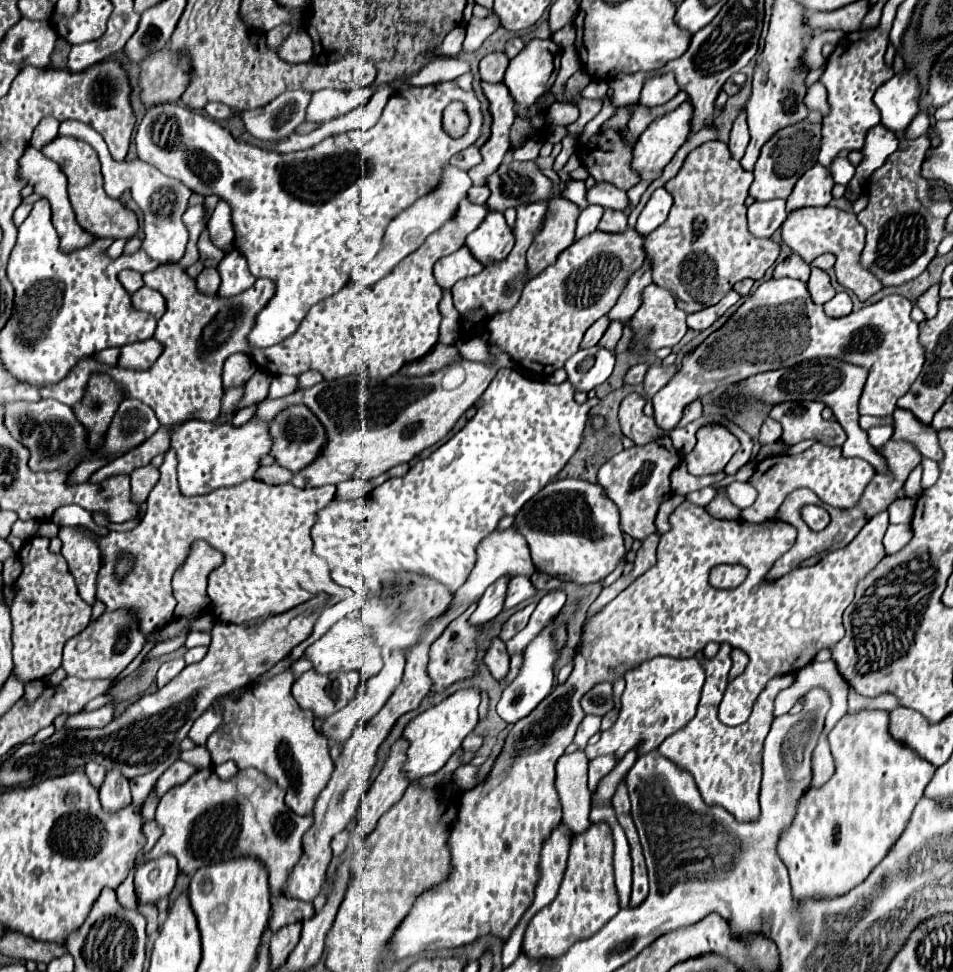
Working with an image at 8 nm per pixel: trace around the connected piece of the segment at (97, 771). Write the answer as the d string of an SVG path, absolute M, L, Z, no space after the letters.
M88 762L84 768L86 768L86 774L88 774L90 782L98 788L98 786L104 782L104 774L106 774L104 766L98 766L96 762Z

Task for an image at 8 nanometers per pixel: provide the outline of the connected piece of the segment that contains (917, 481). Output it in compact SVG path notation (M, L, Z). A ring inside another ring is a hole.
M918 465L909 474L903 489L907 497L916 498L922 493L921 488L922 466Z

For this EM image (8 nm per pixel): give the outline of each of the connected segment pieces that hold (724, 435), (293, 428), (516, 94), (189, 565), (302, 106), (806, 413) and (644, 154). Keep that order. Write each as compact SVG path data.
M716 424L702 426L696 432L696 438L698 442L694 450L686 456L688 472L694 476L716 474L724 470L724 466L740 448L738 438L730 434L724 426L716 426Z
M294 404L280 410L270 422L270 434L272 434L272 456L276 458L276 464L280 464L282 468L288 468L290 472L302 470L312 460L316 460L326 442L322 424L304 404Z
M530 40L522 50L522 54L510 60L510 66L504 76L504 84L510 96L514 98L518 112L524 114L540 94L546 94L550 90L558 74L558 64L560 64L560 54L558 54L558 46L552 40Z
M206 542L192 544L186 564L182 564L172 578L174 596L178 600L176 614L174 614L176 618L202 612L210 606L210 598L206 594L208 574L216 570L220 562L222 562L222 556L218 554L218 550L214 550Z
M294 90L294 92L284 92L280 94L278 98L274 98L270 104L262 106L262 108L254 108L254 110L244 110L244 112L238 112L226 104L220 104L220 102L210 102L204 106L204 112L206 114L238 114L240 120L244 122L244 128L258 140L266 140L266 142L276 142L276 140L282 140L286 136L290 136L294 132L296 126L304 124L306 122L306 108L308 108L308 102L310 102L312 94L306 92L306 90Z
M782 402L780 406L772 406L770 416L782 424L781 439L787 445L798 444L806 438L816 438L818 442L825 442L830 446L842 446L846 440L842 426L836 421L824 420L820 416L822 410L824 410L822 402Z
M686 100L686 102L682 102L676 110L672 110L672 112L668 112L668 114L664 114L662 118L654 120L652 126L648 126L648 128L642 132L642 136L638 138L638 142L636 142L636 146L634 146L634 160L632 160L632 168L640 174L640 178L644 178L644 180L650 178L650 180L654 180L654 178L658 178L658 176L662 174L664 166L672 160L672 156L678 152L678 148L686 142L686 138L688 138L688 134L690 134L692 112L694 112L694 108L692 108L692 104Z

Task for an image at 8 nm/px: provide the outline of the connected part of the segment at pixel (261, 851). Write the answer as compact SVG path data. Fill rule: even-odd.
M202 768L160 798L156 822L162 828L162 836L148 854L138 855L134 868L152 858L172 854L178 860L180 872L194 874L208 864L254 856L268 868L270 890L278 894L288 882L290 870L300 860L302 834L310 828L312 818L296 816L284 804L284 790L258 770L238 770L236 776L222 780L214 768Z

